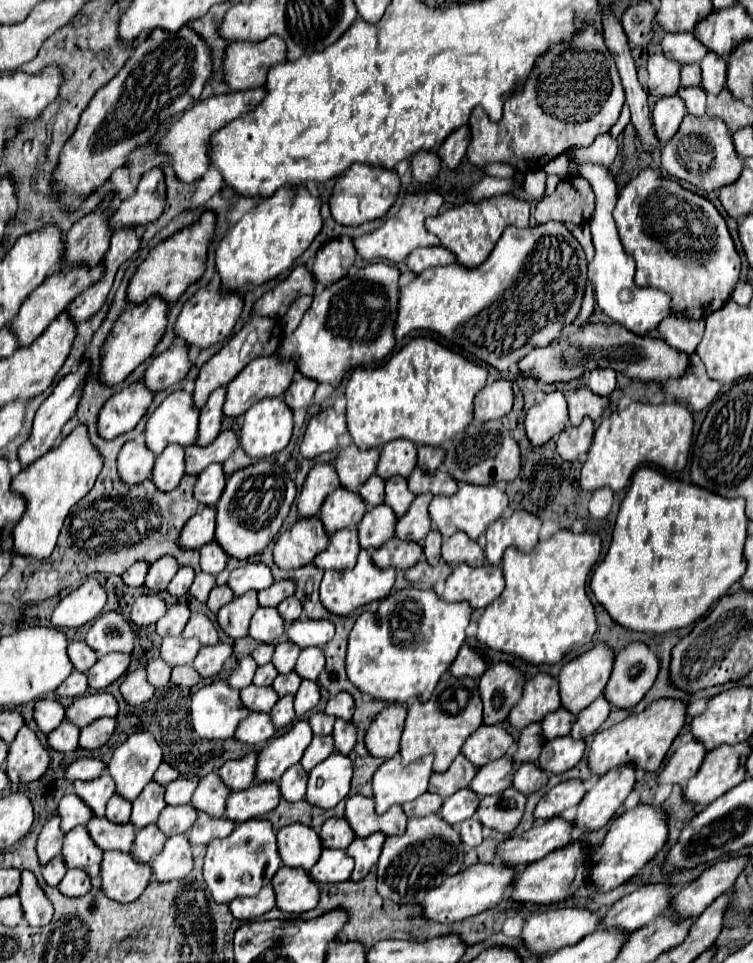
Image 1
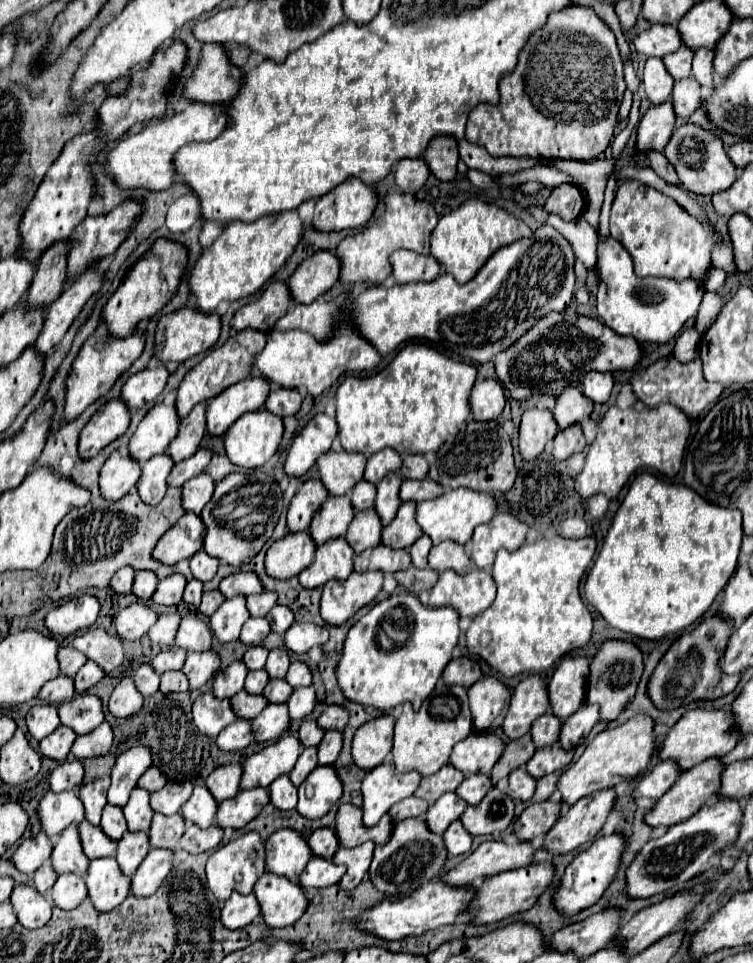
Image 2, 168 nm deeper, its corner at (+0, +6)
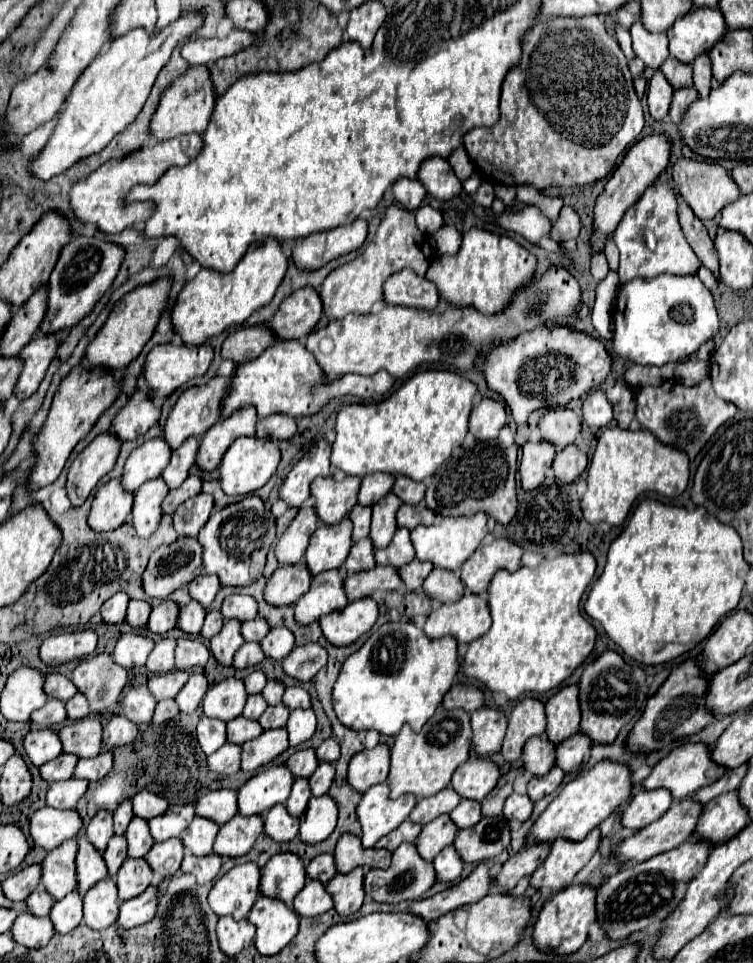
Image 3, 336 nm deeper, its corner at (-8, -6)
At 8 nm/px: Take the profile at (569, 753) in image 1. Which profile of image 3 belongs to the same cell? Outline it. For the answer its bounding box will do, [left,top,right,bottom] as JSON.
[527,767,565,803]

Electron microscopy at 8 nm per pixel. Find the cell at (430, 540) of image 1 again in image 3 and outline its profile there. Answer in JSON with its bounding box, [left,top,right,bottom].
[399,559,433,591]

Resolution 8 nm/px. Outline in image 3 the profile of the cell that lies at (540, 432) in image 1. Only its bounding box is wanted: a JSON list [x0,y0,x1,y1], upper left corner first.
[519,441,555,491]

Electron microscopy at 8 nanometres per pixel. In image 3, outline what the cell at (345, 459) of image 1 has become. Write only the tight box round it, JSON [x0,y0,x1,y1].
[311,477,361,525]

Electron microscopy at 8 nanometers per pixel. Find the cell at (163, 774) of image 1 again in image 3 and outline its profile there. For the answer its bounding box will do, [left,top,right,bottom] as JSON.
[133,791,167,821]

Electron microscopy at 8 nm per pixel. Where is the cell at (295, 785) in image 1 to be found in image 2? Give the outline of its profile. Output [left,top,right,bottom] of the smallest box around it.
[269,777,297,809]

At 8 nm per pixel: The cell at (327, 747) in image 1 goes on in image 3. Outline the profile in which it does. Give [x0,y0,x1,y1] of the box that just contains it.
[285,779,311,817]

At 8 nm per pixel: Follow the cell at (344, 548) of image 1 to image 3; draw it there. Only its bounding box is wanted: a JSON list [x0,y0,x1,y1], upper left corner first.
[295,569,347,625]

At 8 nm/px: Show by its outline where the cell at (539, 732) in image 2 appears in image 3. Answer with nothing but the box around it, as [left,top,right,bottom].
[521,737,555,777]

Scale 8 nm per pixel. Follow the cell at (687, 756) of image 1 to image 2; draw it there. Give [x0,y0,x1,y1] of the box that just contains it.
[633,761,681,799]

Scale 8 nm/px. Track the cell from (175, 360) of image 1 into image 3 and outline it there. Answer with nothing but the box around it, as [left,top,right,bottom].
[111,393,161,441]

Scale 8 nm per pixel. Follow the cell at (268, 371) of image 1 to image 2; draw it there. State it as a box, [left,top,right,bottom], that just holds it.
[207,377,271,435]

